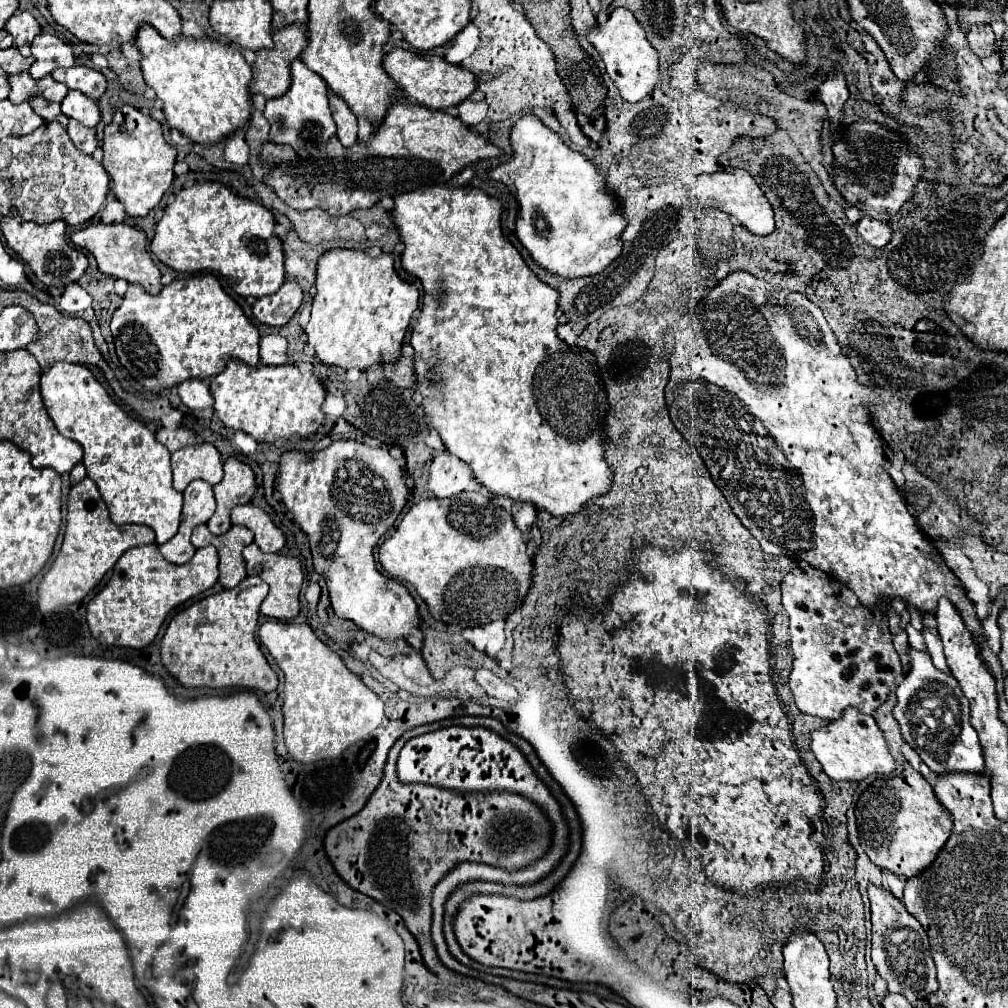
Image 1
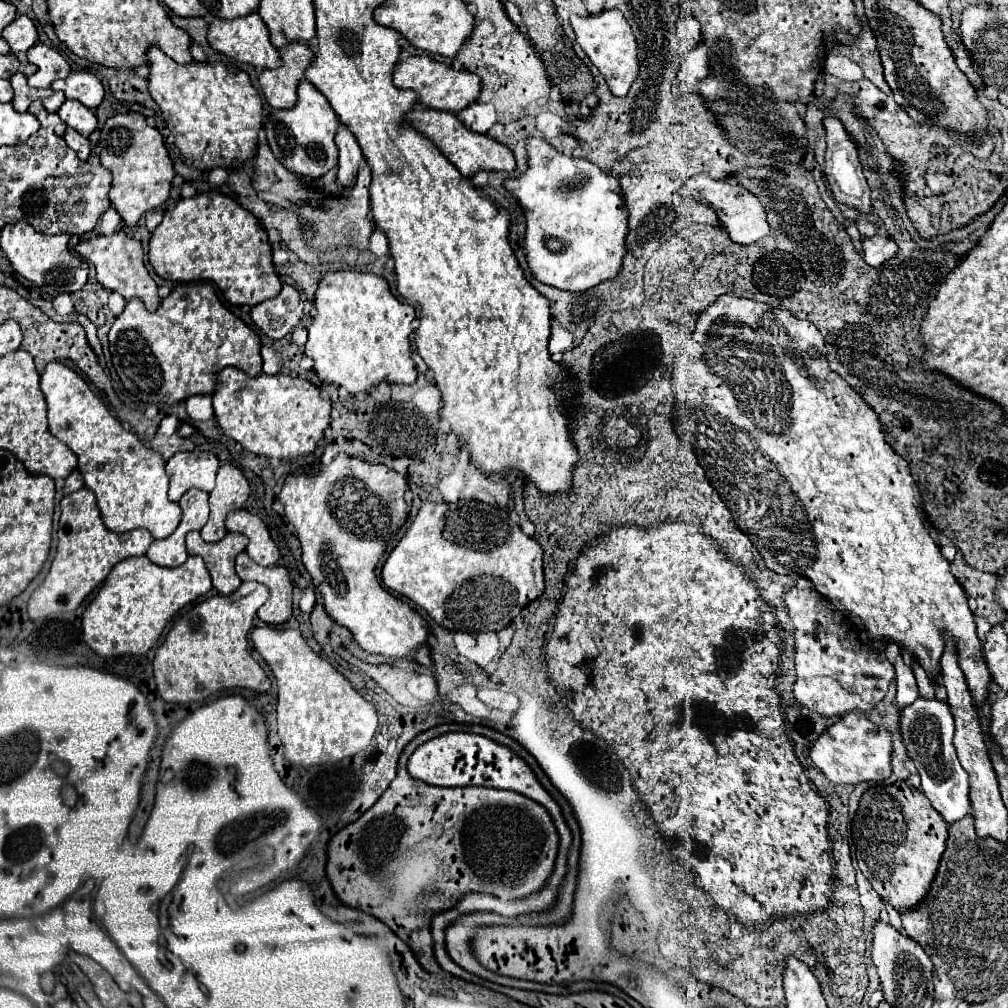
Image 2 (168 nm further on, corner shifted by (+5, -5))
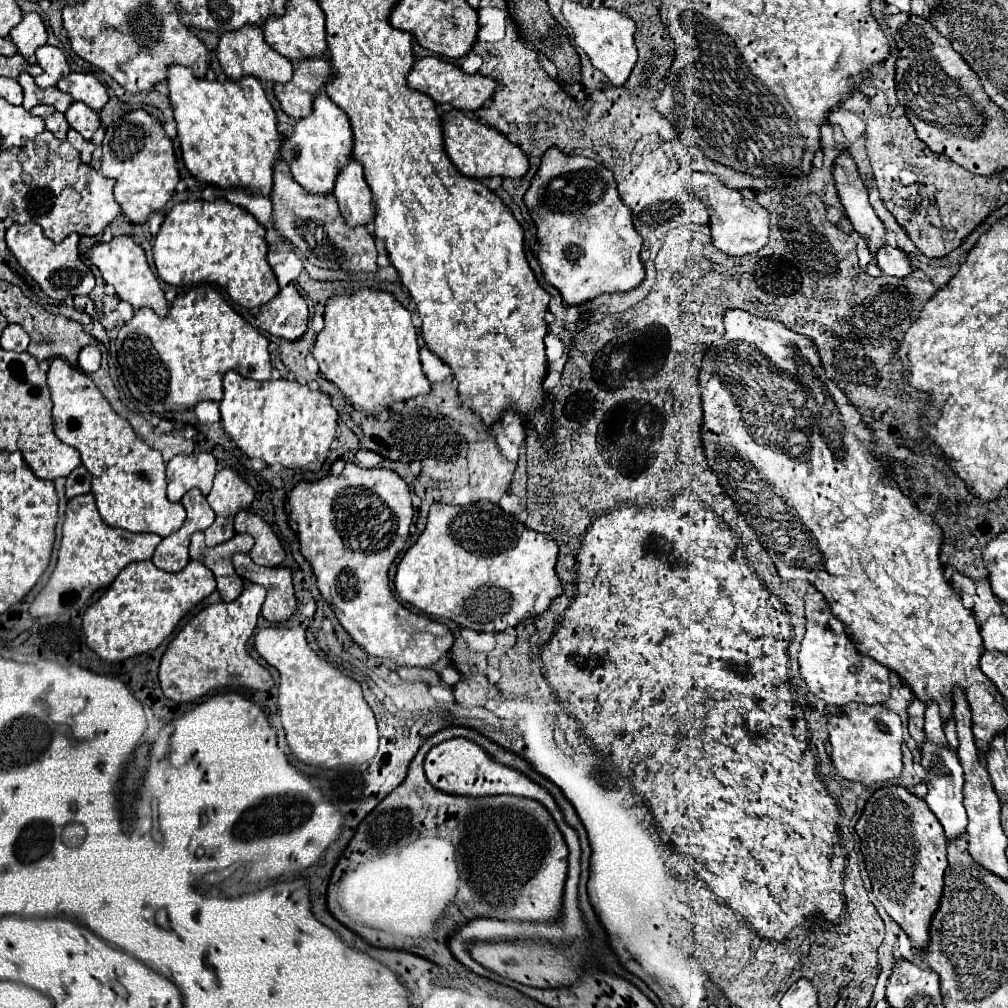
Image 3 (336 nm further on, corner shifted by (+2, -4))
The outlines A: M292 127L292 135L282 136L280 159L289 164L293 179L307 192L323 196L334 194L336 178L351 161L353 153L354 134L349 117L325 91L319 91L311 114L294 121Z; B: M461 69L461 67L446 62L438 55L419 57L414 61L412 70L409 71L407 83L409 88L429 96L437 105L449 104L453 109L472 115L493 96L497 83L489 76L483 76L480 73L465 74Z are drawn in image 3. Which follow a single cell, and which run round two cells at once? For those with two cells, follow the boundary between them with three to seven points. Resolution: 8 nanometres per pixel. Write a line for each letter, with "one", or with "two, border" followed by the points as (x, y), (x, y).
A: one
B: one

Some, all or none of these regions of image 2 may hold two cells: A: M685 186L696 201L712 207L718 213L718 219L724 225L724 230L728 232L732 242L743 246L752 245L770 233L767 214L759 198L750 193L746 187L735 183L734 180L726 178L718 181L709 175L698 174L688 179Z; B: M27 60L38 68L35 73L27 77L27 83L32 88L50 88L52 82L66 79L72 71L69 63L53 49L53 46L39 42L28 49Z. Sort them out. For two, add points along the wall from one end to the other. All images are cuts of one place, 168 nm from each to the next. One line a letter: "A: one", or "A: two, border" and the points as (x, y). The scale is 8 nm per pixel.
A: one
B: one

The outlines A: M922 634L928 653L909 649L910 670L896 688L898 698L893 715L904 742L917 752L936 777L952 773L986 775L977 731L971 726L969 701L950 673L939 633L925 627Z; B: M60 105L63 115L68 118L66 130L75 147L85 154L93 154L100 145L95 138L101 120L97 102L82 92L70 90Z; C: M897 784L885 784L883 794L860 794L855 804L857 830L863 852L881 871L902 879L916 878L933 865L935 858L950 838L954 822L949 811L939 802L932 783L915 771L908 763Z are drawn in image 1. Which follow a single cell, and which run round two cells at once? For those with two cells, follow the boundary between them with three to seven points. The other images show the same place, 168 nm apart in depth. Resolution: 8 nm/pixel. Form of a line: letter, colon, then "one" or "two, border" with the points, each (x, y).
A: two, border (929, 653), (931, 662), (938, 669), (949, 673)
B: two, border (68, 119), (74, 118), (87, 127), (95, 129)
C: one

